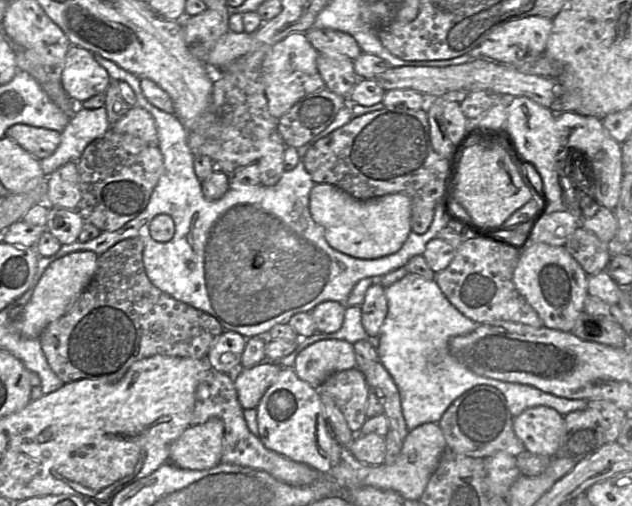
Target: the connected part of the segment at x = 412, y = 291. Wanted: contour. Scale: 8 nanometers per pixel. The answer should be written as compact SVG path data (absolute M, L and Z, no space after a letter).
M408 273L385 288L388 313L379 334L378 359L395 381L408 430L426 423L438 423L446 410L461 395L478 385L498 389L505 397L512 417L524 410L547 406L563 417L587 409L588 400L567 399L520 383L503 382L477 375L448 353L452 338L472 333L478 323L460 313L446 298L435 280Z

